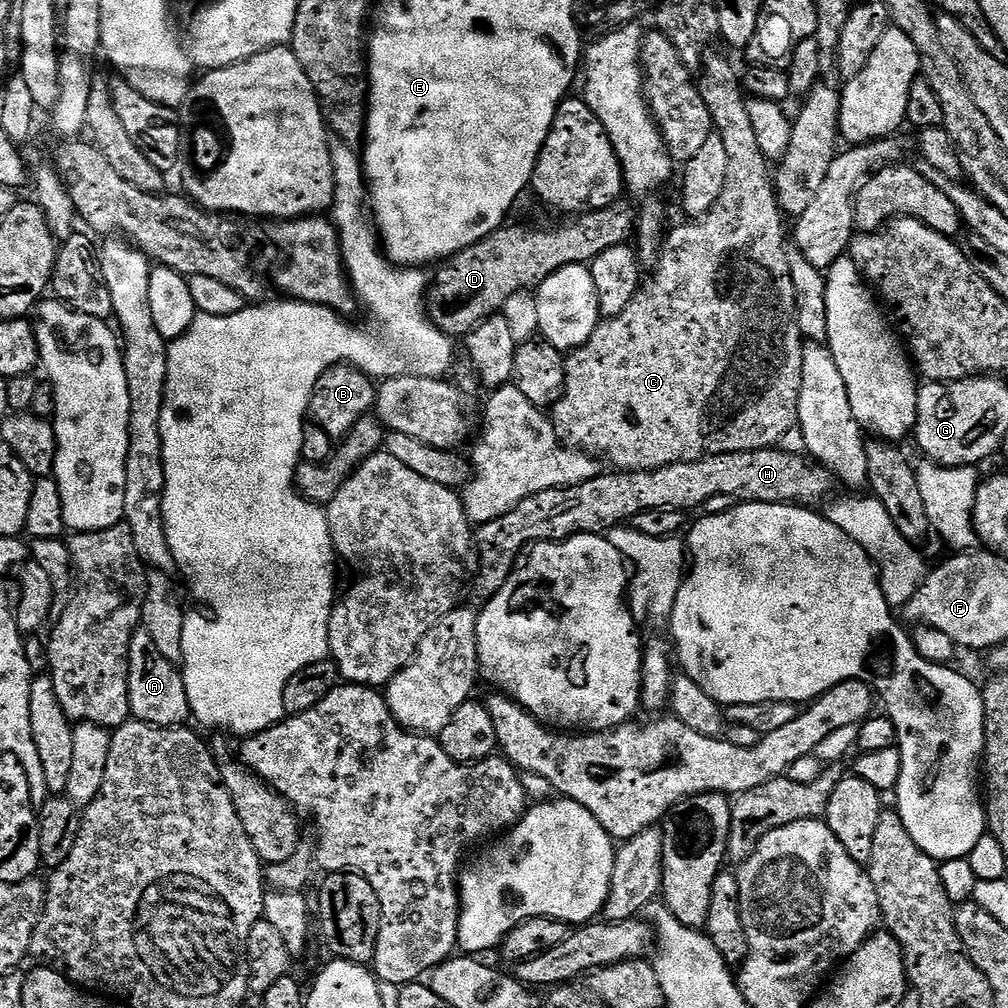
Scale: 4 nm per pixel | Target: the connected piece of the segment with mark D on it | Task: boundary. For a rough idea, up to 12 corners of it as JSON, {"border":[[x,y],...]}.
{"border":[[621,198],[549,232],[509,223],[435,269],[428,321],[463,338],[571,264],[629,243]]}

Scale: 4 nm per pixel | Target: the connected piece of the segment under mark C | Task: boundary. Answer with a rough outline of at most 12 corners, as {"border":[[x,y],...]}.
{"border":[[741,73],[652,288],[567,353],[568,447],[649,472],[779,445],[806,341]]}

